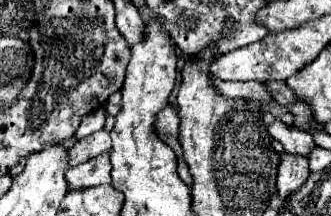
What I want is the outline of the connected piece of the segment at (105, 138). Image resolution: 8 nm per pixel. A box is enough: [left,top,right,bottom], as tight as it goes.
[68,129,110,167]

